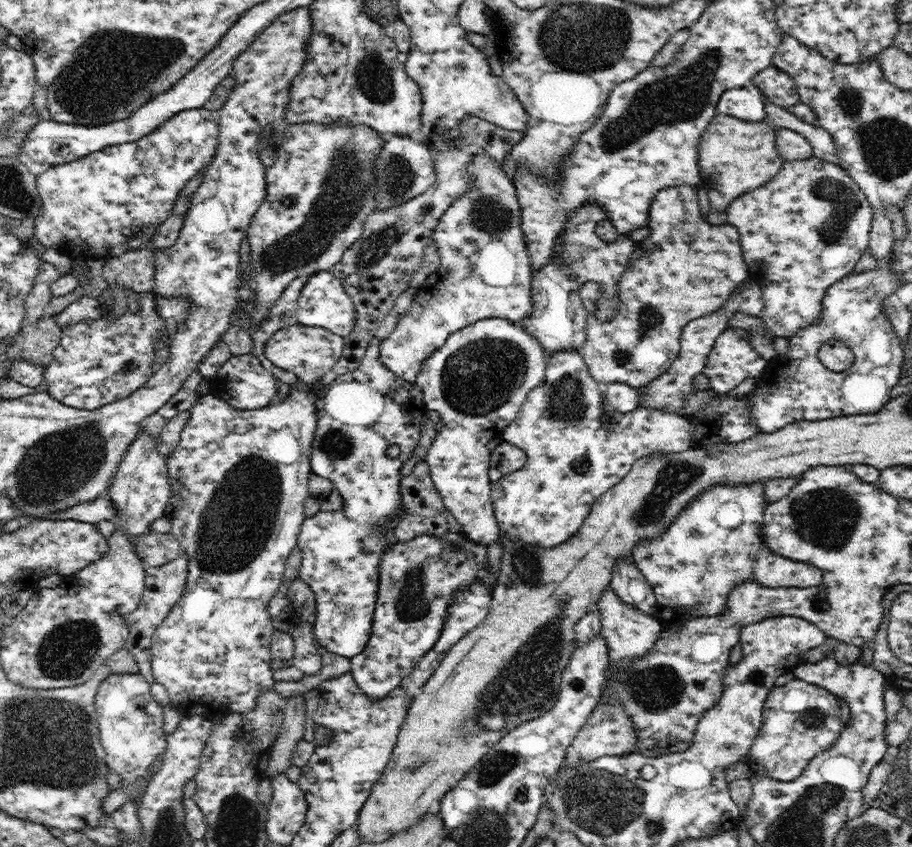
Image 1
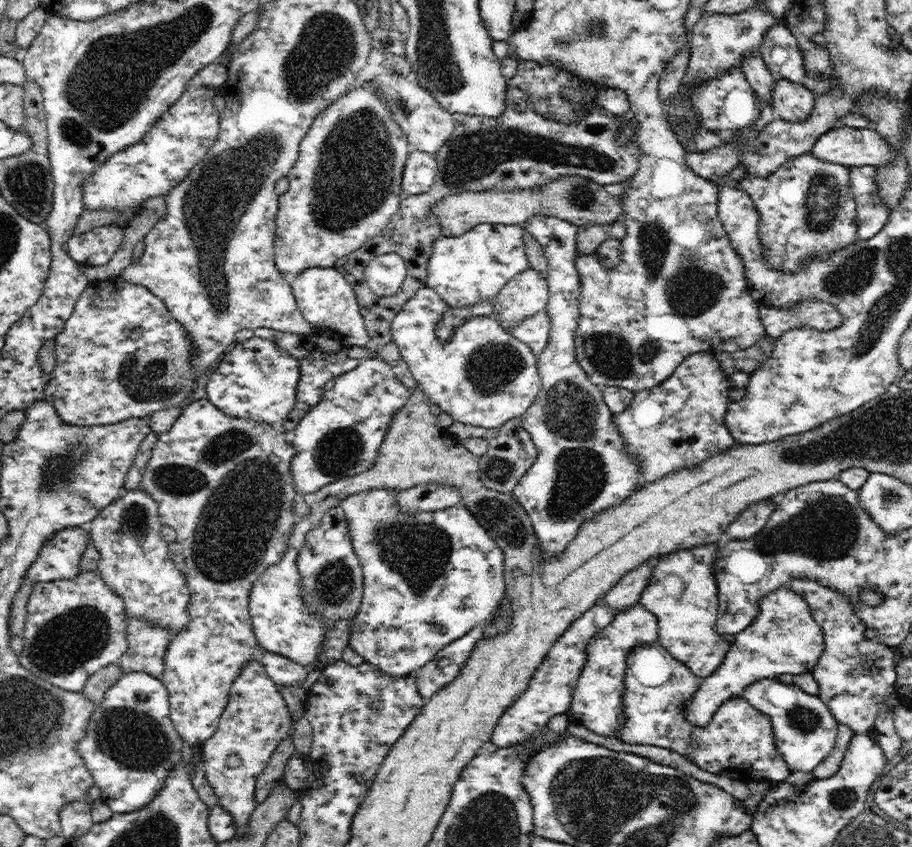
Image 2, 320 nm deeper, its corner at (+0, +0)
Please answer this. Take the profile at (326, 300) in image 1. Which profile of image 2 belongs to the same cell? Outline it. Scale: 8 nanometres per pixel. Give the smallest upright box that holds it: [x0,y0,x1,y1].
[291,267,370,347]

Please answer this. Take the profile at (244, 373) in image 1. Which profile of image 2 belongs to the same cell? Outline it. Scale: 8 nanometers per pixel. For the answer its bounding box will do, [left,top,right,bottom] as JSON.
[207,336,300,424]

